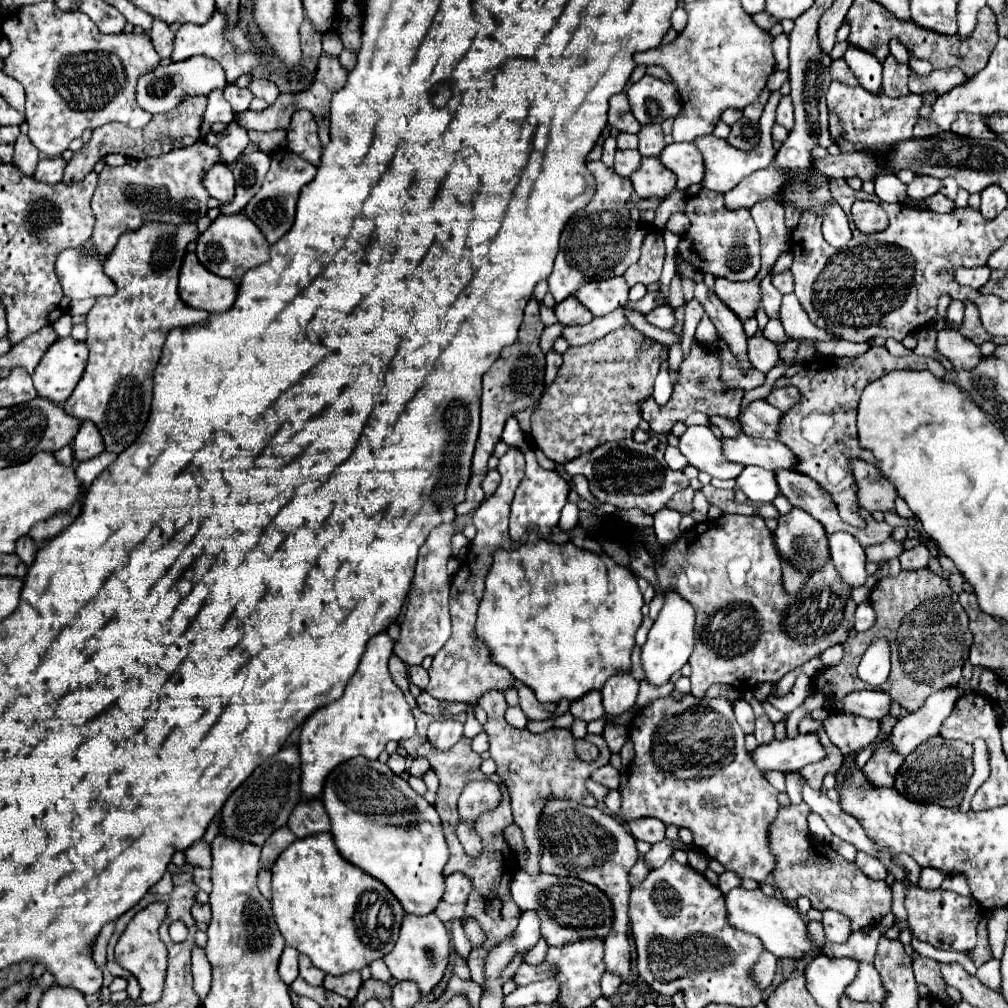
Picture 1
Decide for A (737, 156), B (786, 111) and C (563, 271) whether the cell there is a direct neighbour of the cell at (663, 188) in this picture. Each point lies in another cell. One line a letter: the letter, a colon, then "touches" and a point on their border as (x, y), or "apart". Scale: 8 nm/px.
A: apart
B: apart
C: touches (632, 184)

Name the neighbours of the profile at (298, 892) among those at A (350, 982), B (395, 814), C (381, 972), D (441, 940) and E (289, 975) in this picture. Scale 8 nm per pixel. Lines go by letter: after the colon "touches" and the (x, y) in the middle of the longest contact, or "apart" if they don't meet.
A: touches (343, 974)
B: touches (367, 873)
C: touches (375, 959)
D: touches (397, 938)
E: touches (293, 947)

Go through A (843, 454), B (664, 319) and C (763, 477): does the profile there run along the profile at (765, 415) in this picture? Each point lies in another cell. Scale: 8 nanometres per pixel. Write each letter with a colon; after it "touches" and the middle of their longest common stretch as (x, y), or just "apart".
A: touches (778, 425)
B: apart
C: apart

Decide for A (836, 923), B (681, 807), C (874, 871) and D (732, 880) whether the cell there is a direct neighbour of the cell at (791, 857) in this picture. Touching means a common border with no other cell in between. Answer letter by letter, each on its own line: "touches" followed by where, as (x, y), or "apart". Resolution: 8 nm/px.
A: touches (844, 914)
B: touches (768, 842)
C: touches (865, 874)
D: apart

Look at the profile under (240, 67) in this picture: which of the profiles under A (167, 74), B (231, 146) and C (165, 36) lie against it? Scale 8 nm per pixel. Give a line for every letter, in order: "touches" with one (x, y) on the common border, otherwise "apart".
A: touches (209, 57)
B: apart
C: touches (172, 46)

